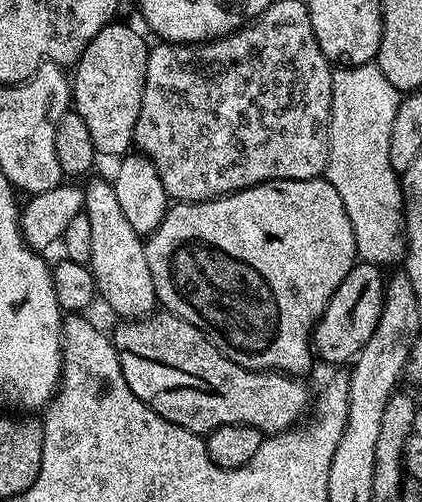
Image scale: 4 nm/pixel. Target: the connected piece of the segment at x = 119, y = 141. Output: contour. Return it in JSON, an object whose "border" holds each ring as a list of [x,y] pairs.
{"border":[[[105,26],[91,44],[83,52],[83,56],[75,64],[71,74],[71,106],[76,114],[83,116],[87,128],[91,132],[91,140],[95,144],[98,155],[117,154],[121,156],[133,146],[135,124],[139,120],[139,108],[143,100],[145,73],[150,47],[129,26]]]}

